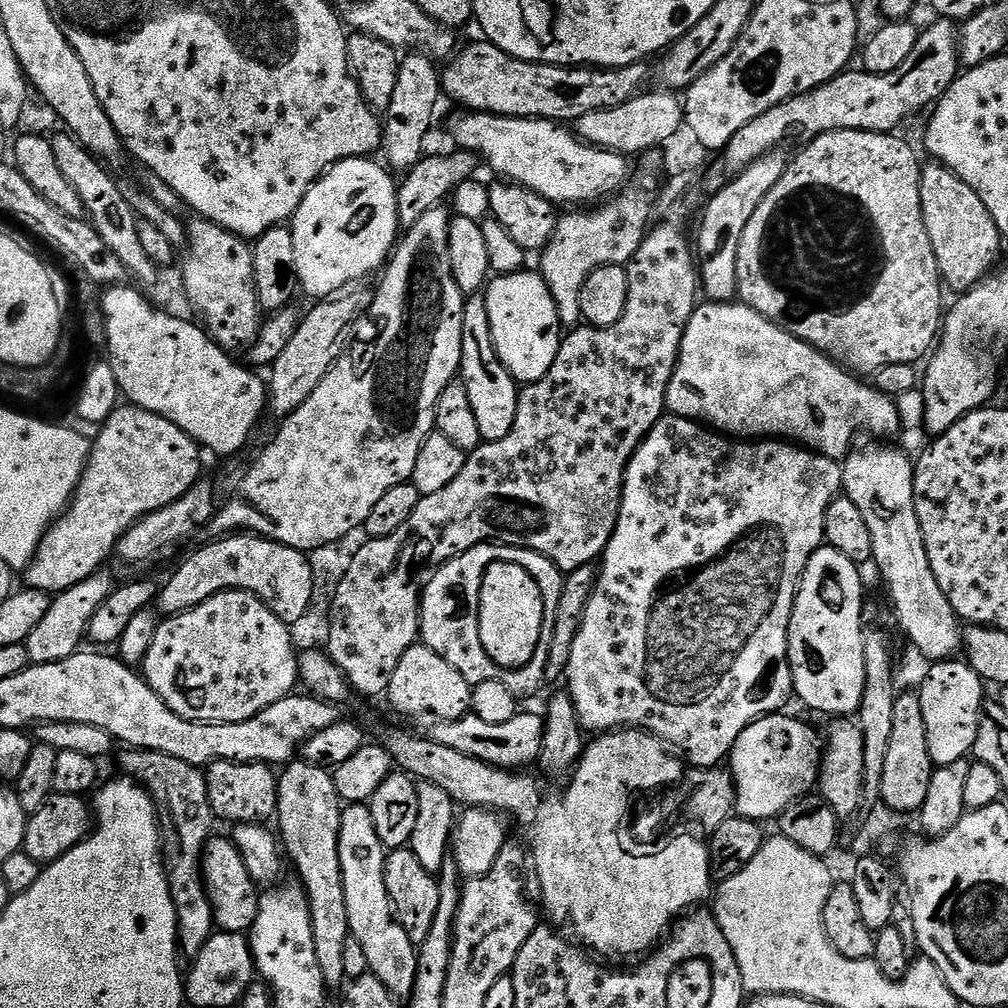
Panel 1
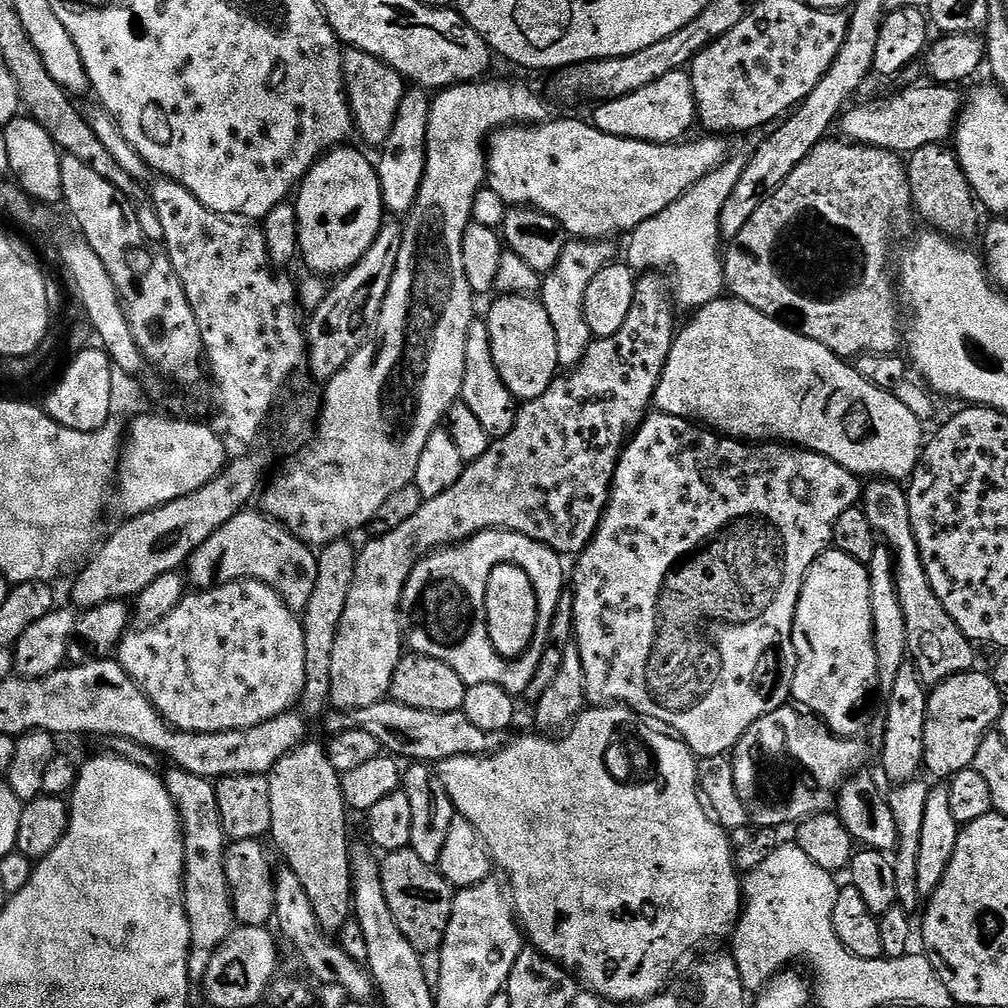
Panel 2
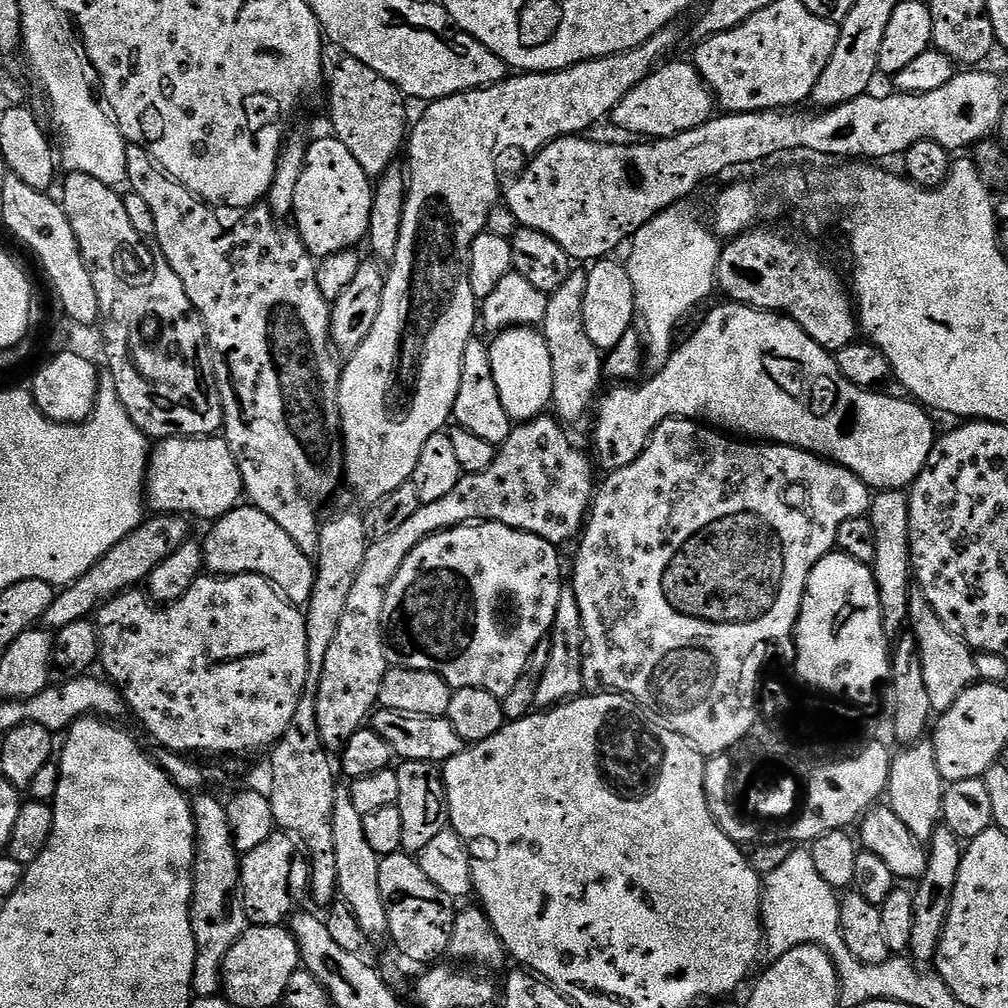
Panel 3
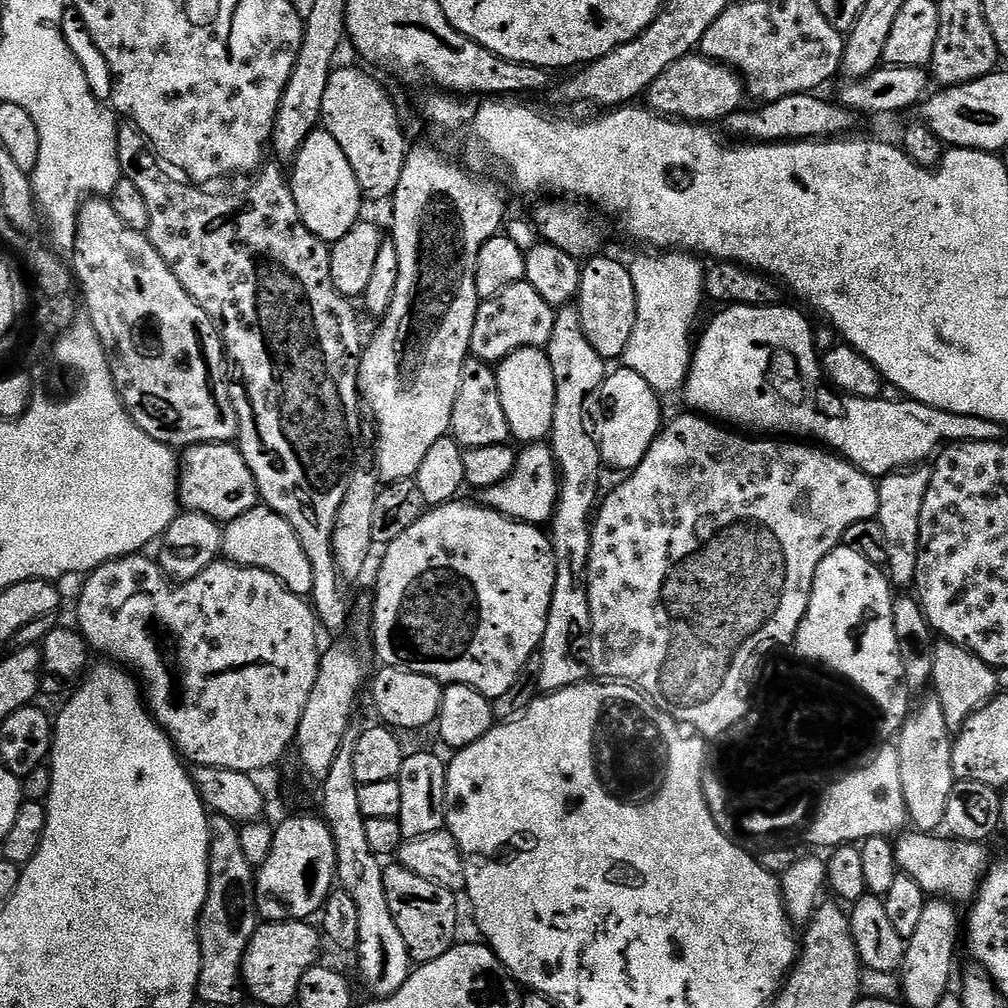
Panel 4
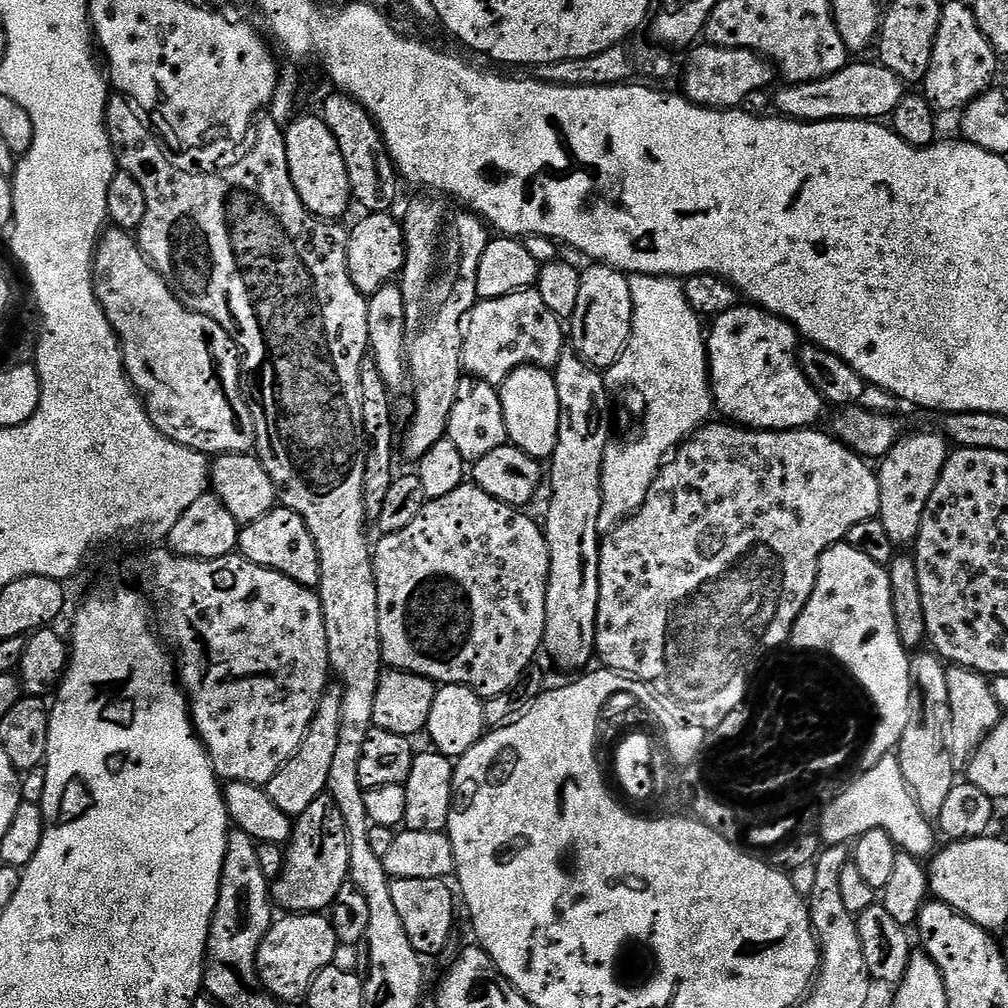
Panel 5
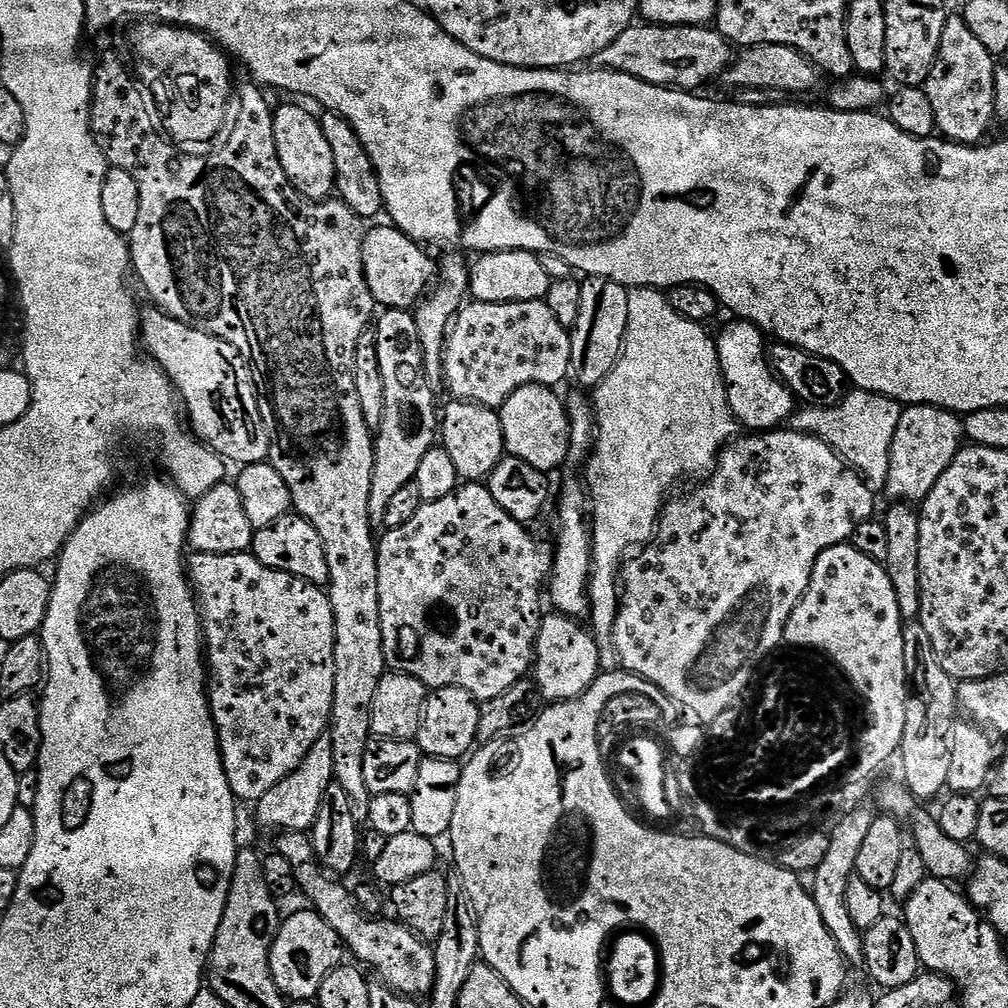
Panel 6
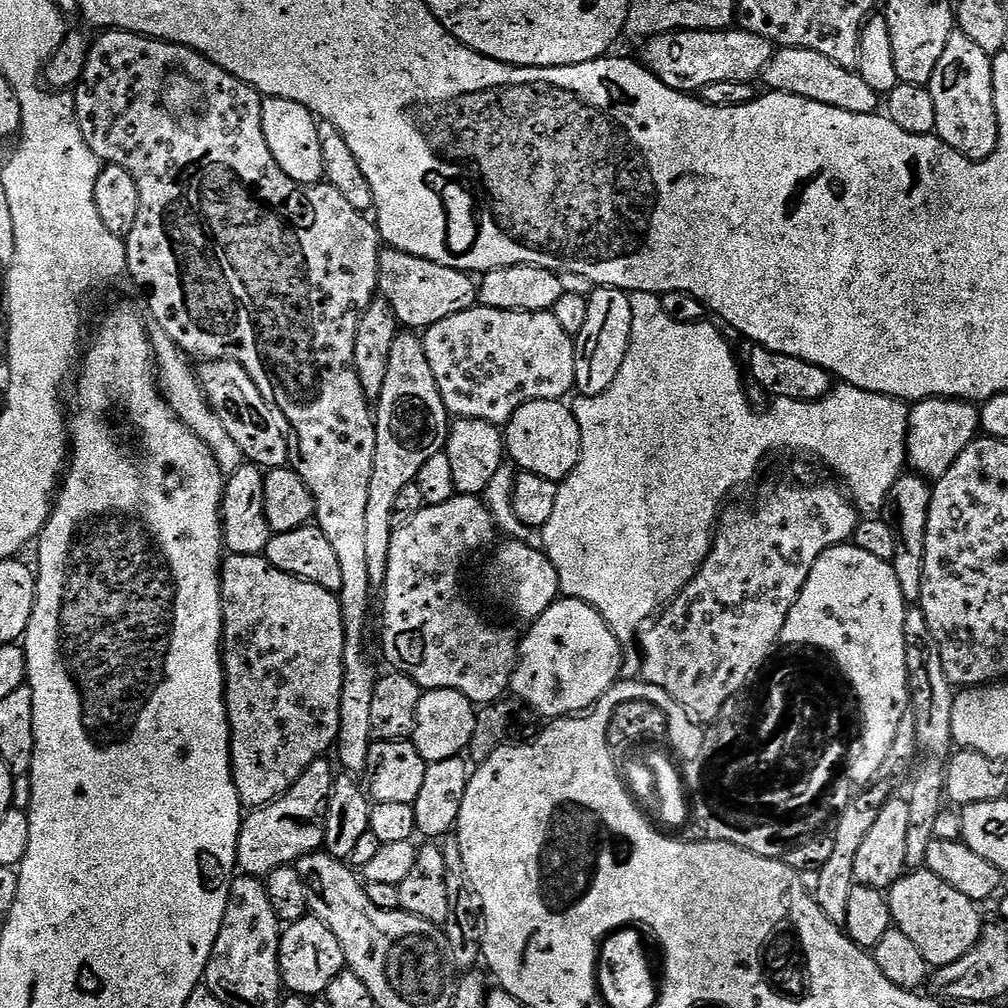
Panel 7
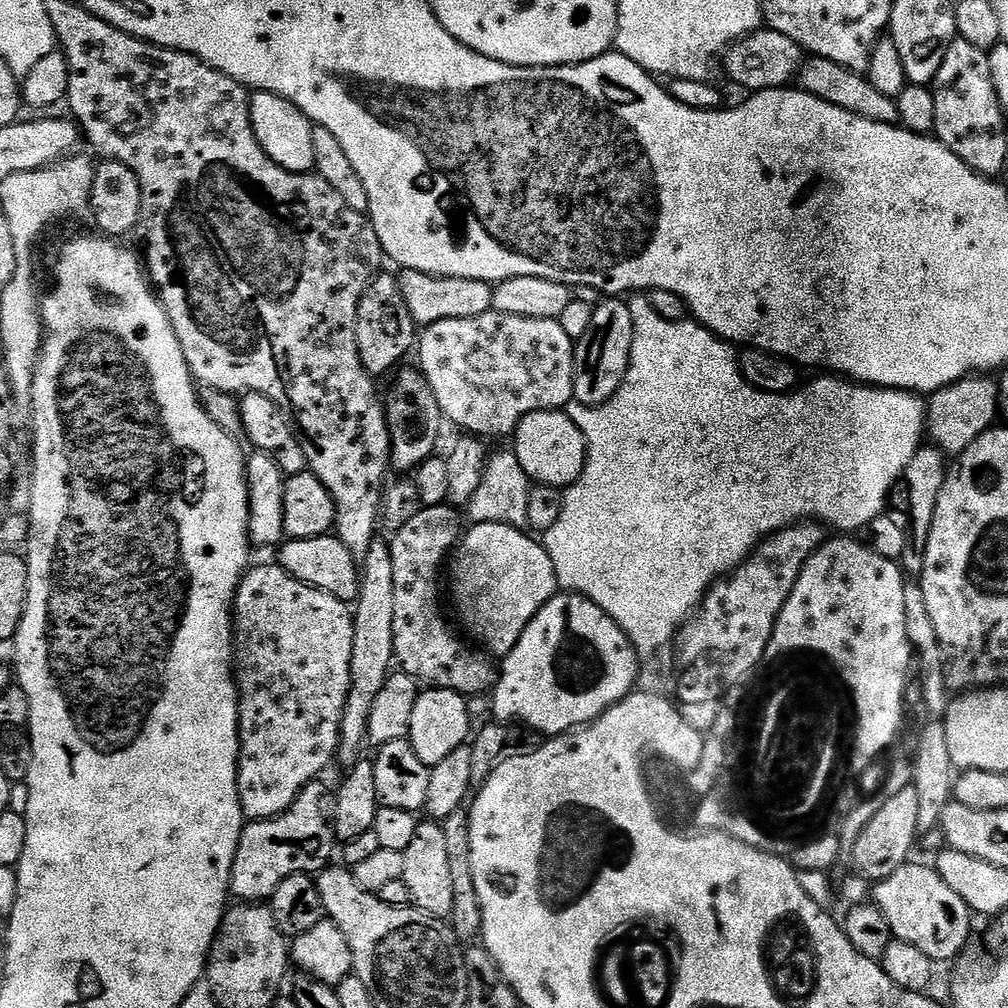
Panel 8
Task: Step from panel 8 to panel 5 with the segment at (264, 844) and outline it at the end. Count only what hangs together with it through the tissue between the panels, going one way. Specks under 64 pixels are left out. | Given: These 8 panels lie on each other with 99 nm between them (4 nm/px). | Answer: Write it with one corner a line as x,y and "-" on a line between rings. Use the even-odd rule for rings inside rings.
329,687
320,699
318,710
306,730
306,738
302,738
302,746
278,770
274,778
266,785
266,791
274,801
274,806
287,816
298,817
310,810
310,802
314,802
328,791
330,782
330,766
334,763
334,754
338,747
338,726
342,722
342,692
339,687

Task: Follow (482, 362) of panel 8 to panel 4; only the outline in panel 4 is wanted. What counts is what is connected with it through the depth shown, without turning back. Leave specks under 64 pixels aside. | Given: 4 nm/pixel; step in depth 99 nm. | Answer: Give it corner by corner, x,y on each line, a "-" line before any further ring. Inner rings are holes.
526,282
506,286
494,298
481,300
476,311
474,334
470,334
471,355
485,360
490,365
499,365
501,360
517,352
519,348
547,349
550,334
554,334
557,309
542,299
542,294

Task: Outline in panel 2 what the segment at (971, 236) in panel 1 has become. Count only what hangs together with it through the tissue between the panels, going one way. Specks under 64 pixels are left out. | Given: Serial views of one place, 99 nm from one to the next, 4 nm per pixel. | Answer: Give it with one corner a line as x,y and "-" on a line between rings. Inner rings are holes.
944,144
922,146
917,152
907,157
908,184
912,190
915,211
926,220
933,229
944,233
950,238
964,238
981,231
981,205
972,191
970,182
958,162
955,151

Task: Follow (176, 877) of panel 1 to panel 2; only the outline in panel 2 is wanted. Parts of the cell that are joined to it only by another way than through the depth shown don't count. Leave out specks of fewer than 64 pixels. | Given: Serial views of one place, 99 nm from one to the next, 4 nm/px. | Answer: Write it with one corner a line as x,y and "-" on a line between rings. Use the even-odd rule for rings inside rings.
175,766
163,773
164,785
168,787
170,798
180,815
180,827
184,830
184,905
186,906
186,918
190,922
190,954
188,955
188,979
192,982
203,981
206,969
210,967
210,958
226,942
226,938
237,927
234,906
232,905
232,891
226,882
226,858
224,850
226,837
222,818
218,810
218,798
216,797
216,785
213,781
202,778
198,774
183,772

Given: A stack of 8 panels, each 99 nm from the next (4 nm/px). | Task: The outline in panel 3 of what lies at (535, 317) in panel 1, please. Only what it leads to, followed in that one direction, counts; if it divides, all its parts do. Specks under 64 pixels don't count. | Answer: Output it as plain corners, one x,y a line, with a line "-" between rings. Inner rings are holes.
532,326
507,328
504,332
495,333
488,353
490,366
494,370
494,386
498,386
498,398
502,398
502,406
506,406
506,414
514,422
527,422
536,416
545,415
549,411
554,390
554,366
548,364
550,346
546,346
543,331

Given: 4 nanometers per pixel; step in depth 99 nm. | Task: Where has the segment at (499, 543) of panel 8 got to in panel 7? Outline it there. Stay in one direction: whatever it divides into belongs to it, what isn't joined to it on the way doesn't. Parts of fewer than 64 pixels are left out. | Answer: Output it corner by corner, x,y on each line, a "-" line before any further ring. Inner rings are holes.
508,540
496,552
488,570
493,594
518,617
531,622
554,604
560,594
560,579
547,555
525,541

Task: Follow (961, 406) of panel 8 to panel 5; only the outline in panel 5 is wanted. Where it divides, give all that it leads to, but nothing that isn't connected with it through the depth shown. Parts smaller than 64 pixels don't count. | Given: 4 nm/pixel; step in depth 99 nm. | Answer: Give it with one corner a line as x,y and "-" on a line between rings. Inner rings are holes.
939,431
912,432
901,435
896,445
879,461
876,477
880,491
880,510
878,518
886,529
890,542
898,550
908,550
915,545
918,530
922,526
922,514
938,478
950,455
950,444

